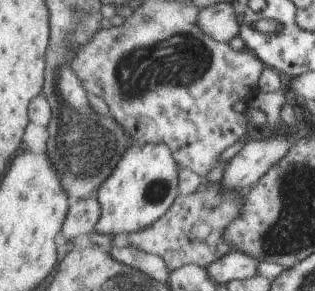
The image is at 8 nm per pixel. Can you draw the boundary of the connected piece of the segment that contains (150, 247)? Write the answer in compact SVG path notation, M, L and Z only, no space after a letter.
M203 182L194 193L179 195L166 214L161 216L157 222L153 222L150 227L144 228L139 232L129 232L125 234L121 241L136 250L153 253L162 256L171 271L180 269L182 266L190 265L195 262L202 267L208 267L225 255L233 252L234 246L224 237L227 227L242 215L243 196L248 189L243 192L235 192L231 189L224 189L220 183Z

